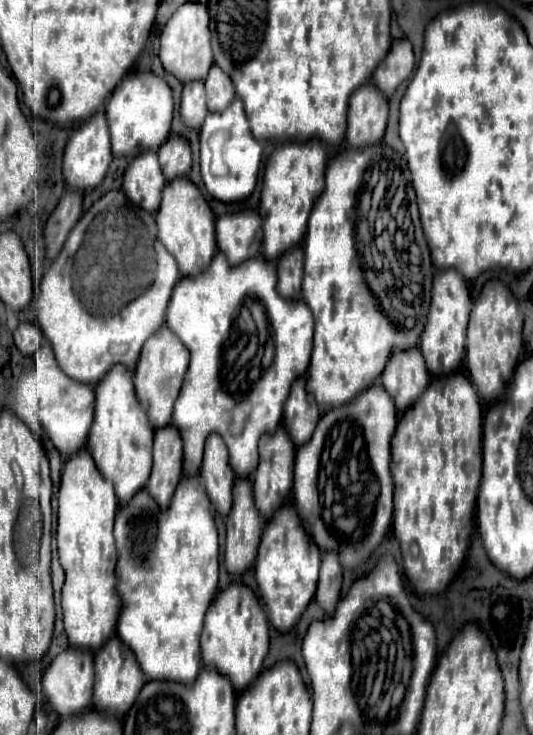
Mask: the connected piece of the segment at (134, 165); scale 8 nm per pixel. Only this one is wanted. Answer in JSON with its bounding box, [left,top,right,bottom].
[122,151,166,213]

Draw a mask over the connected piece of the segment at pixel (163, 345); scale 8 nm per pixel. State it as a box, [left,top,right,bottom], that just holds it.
[134,325,190,429]

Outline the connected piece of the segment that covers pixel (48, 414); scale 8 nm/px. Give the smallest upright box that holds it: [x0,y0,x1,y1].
[26,345,94,457]

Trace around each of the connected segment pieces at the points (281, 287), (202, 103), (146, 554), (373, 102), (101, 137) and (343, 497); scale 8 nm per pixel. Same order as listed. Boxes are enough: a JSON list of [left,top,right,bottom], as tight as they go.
[[278,247,304,299],[180,81,208,127],[114,477,218,683],[346,81,388,147],[64,111,112,189],[294,383,398,569]]

